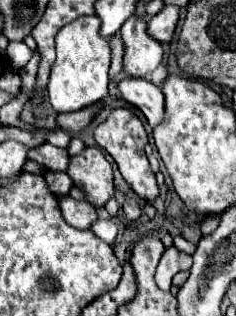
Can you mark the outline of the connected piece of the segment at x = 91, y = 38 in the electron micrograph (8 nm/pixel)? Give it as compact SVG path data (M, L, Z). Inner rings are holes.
M82 16L56 34L56 62L48 82L48 100L56 112L76 112L108 96L110 46L100 34L98 16Z

